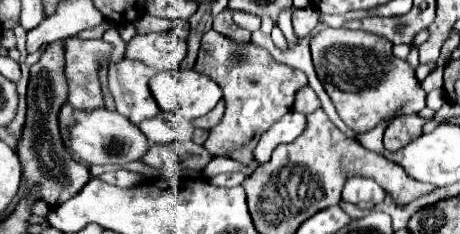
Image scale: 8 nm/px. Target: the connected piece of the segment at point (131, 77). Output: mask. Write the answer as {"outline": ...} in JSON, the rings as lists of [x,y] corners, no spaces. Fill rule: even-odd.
{"outline":[[[130,59],[108,65],[108,85],[116,101],[116,111],[134,125],[140,125],[144,119],[152,119],[160,113],[160,107],[148,87],[150,77],[154,75],[156,69]]]}

